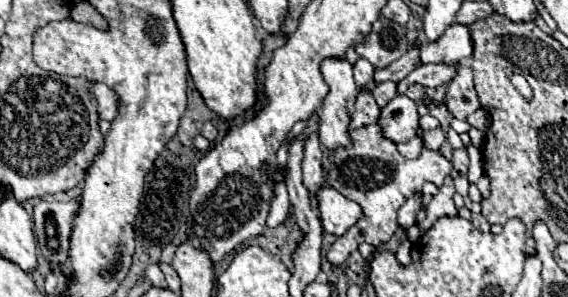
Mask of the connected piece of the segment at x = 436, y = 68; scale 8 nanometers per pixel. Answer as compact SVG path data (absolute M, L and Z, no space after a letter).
M427 64L427 66L417 66L407 78L397 82L397 94L405 94L411 84L421 84L425 88L435 88L441 84L447 84L453 78L455 64Z

